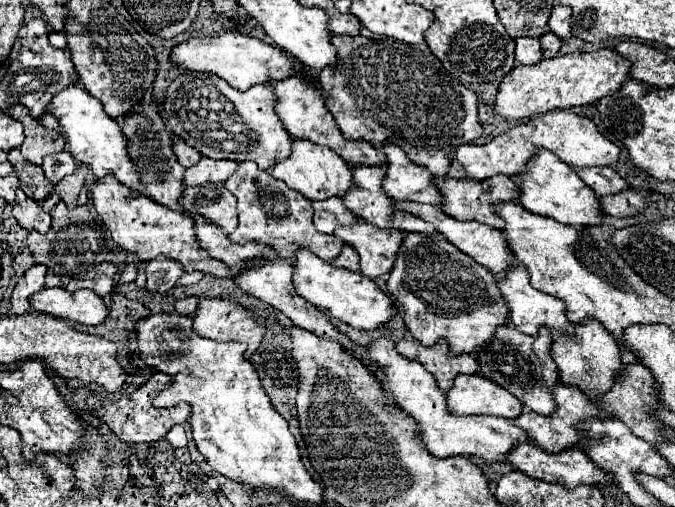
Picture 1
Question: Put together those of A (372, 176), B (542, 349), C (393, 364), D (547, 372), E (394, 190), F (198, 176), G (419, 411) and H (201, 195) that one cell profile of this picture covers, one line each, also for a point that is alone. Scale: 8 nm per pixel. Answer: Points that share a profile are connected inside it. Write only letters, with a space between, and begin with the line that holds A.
A
B D
C G
E
F
H

